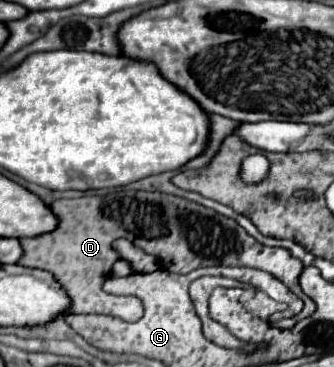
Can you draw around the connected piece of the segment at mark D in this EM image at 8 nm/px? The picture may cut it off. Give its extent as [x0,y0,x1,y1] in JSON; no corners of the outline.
[18,190,316,329]

